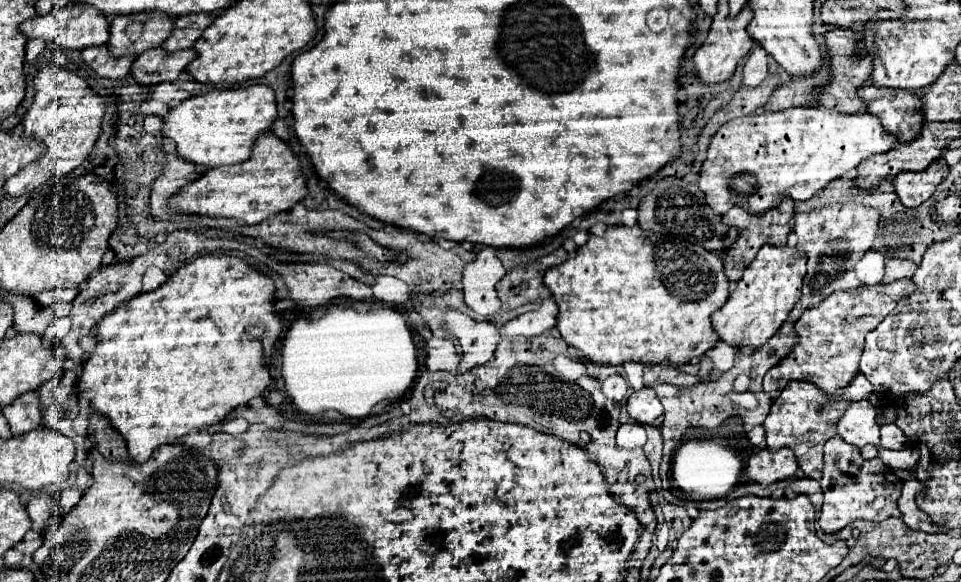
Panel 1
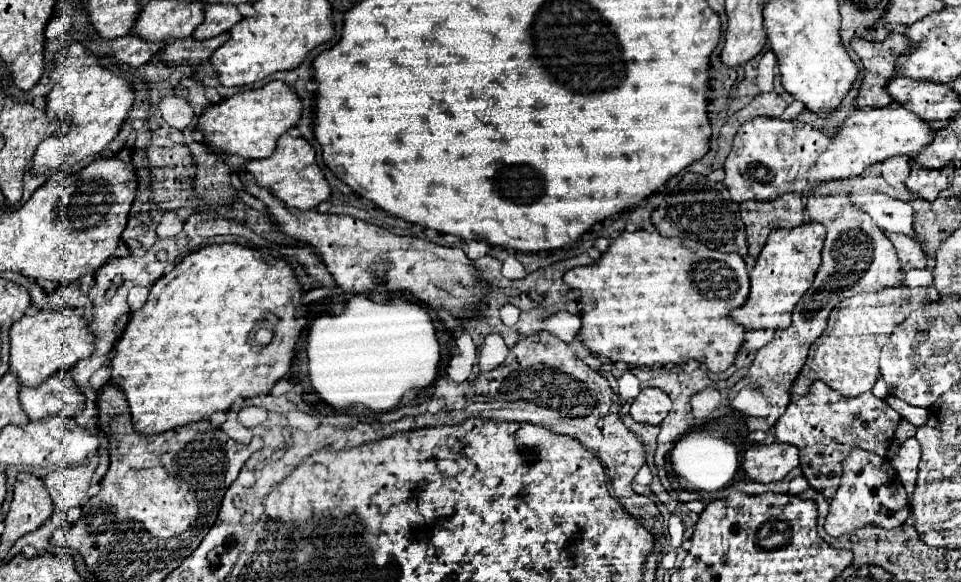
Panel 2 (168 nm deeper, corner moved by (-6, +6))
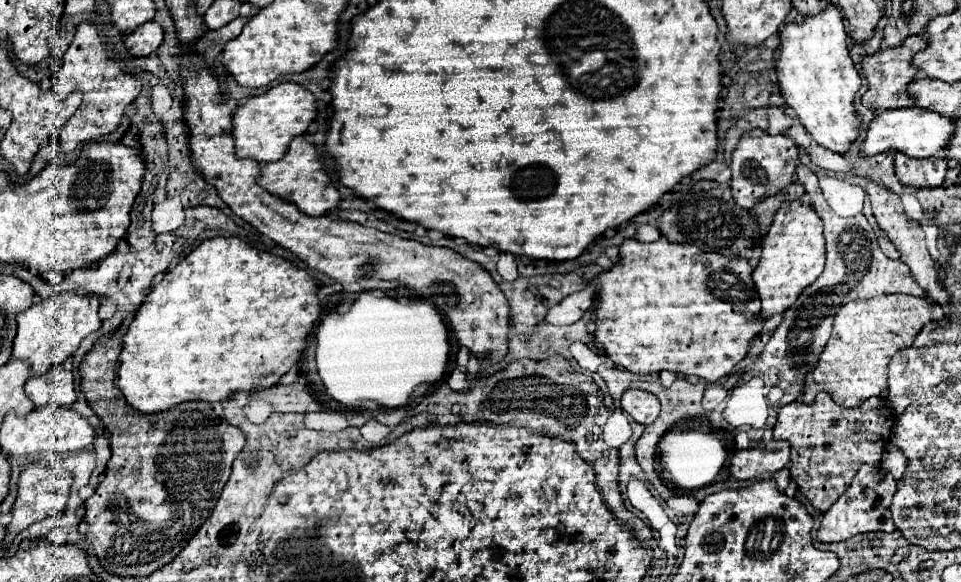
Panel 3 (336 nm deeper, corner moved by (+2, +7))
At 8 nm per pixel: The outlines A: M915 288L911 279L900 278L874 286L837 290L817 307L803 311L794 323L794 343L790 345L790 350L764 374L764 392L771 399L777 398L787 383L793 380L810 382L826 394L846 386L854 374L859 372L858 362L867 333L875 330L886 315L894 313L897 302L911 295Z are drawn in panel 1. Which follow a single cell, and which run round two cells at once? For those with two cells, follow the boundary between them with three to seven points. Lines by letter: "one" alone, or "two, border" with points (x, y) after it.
A: one

